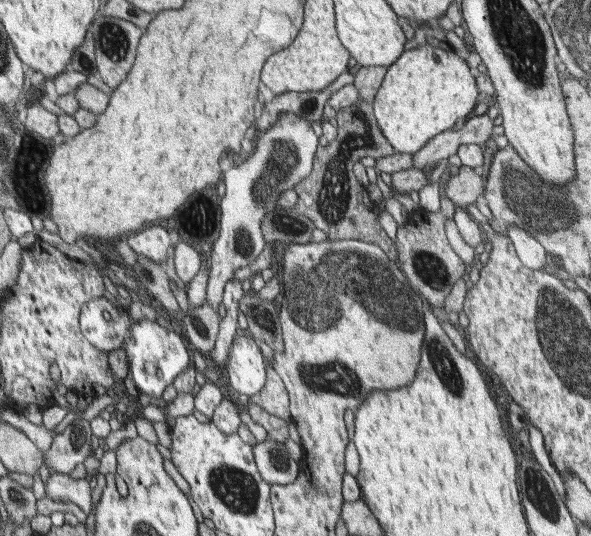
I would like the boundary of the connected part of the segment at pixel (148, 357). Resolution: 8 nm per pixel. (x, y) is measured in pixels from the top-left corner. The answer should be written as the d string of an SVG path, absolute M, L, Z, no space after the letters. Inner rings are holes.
M98 297L88 301L80 313L80 329L87 341L99 348L102 352L110 352L119 347L124 347L127 352L128 371L131 371L139 395L146 398L159 398L167 385L173 384L175 378L183 373L189 365L189 351L183 343L183 339L177 332L167 331L166 327L151 320L139 320L133 324L129 320L127 309L120 312L106 297ZM105 312L111 316L109 321L105 318Z

